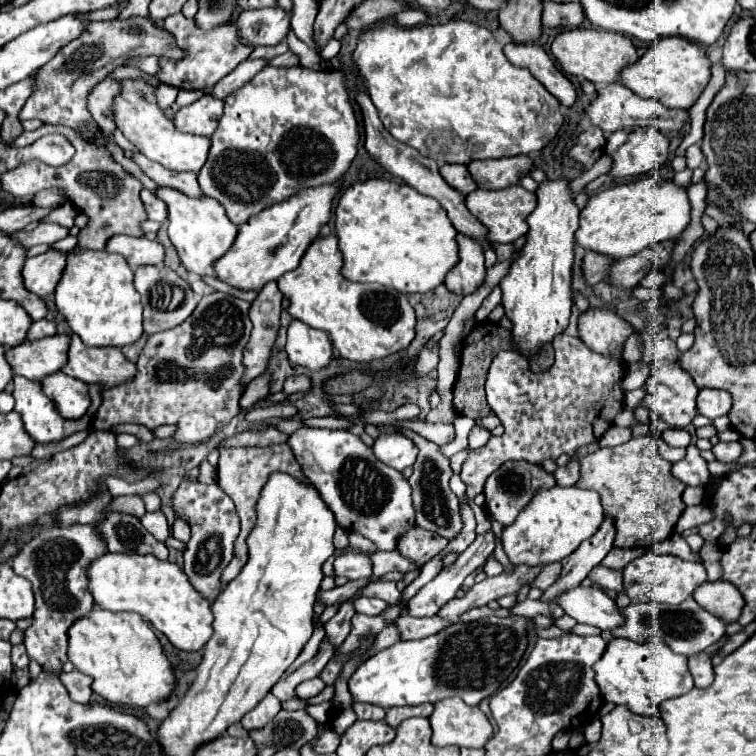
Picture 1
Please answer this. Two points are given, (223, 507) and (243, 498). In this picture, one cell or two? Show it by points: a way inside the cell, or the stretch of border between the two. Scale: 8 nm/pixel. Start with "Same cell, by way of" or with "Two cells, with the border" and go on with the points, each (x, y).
Two cells, with the border (216, 481), (216, 484), (221, 486), (222, 490), (234, 501), (235, 509), (241, 522), (241, 530), (237, 540), (234, 542), (233, 558), (230, 562)

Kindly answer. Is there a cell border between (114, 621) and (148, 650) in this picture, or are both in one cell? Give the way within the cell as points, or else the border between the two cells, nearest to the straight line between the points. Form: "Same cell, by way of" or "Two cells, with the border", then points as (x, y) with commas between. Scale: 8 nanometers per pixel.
Same cell, by way of (128, 642)

